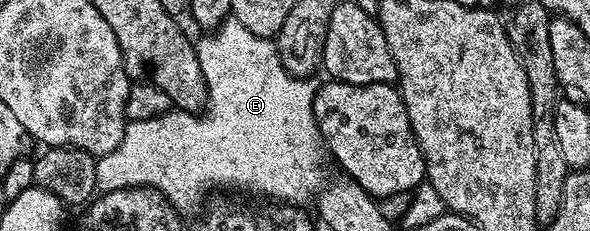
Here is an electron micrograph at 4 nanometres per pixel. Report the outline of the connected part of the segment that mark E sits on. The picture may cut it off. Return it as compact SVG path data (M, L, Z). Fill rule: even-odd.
M230 17L226 19L212 33L202 35L205 36L201 40L198 38L195 46L197 48L197 56L199 57L199 65L203 69L203 77L207 81L207 89L209 90L209 102L204 108L203 113L174 109L168 111L165 115L151 117L147 121L126 122L123 141L119 141L119 145L115 145L115 149L111 153L107 153L97 159L97 168L95 169L97 191L104 193L106 191L127 189L128 187L152 187L154 191L160 191L162 197L176 211L182 213L189 213L188 211L195 210L200 205L201 198L212 187L234 187L237 191L250 191L253 195L266 195L269 201L280 201L285 205L305 205L305 202L309 198L312 200L327 183L327 178L325 179L327 148L325 140L321 137L319 125L315 121L315 109L313 108L318 84L316 82L312 83L314 81L312 78L306 77L300 79L291 73L287 73L287 69L283 69L283 61L277 52L276 42L273 39L264 39L255 33L251 33L251 29L246 29L244 25L239 25L239 21L235 18Z

